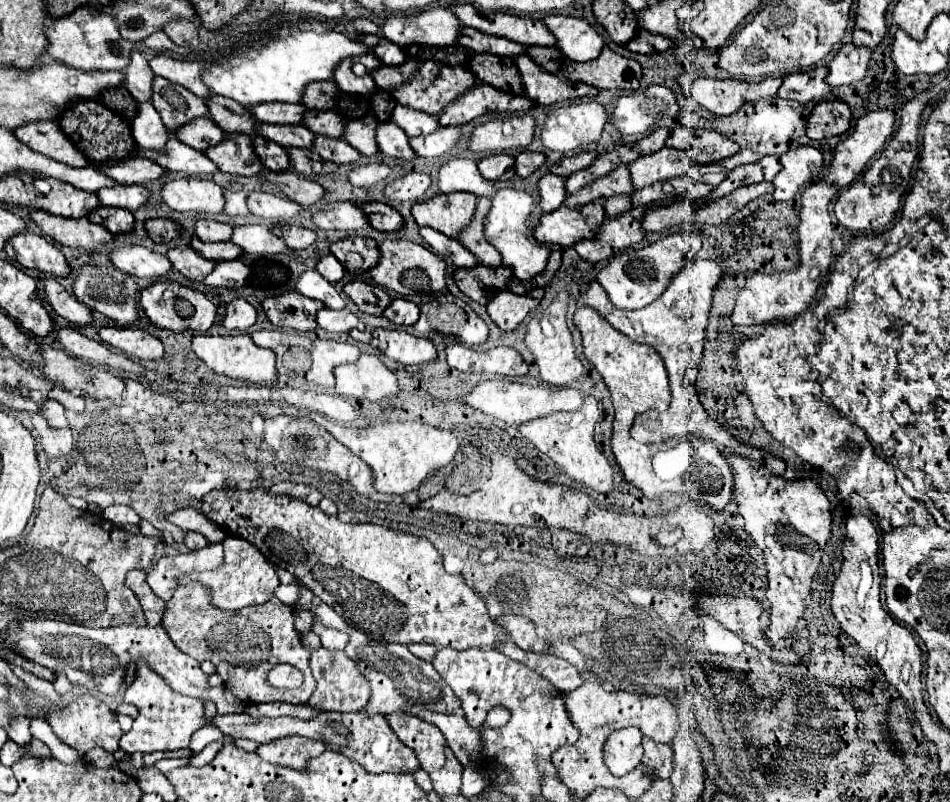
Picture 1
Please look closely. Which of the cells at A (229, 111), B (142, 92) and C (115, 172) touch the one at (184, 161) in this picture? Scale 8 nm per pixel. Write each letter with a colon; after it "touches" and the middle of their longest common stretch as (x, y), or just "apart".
A: apart
B: apart
C: touches (152, 159)

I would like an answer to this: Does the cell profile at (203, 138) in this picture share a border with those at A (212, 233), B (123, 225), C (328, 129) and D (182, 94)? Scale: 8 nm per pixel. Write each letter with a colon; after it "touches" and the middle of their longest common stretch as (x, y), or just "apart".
A: apart
B: apart
C: apart
D: touches (189, 121)

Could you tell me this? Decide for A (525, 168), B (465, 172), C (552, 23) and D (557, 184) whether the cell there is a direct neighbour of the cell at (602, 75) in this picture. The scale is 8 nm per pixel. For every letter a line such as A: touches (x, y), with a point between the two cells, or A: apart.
A: apart
B: apart
C: touches (588, 60)
D: apart

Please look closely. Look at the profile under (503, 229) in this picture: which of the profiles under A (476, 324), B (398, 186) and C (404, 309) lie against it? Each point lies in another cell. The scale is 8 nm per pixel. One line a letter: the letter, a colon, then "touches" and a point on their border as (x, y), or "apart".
A: apart
B: apart
C: apart

